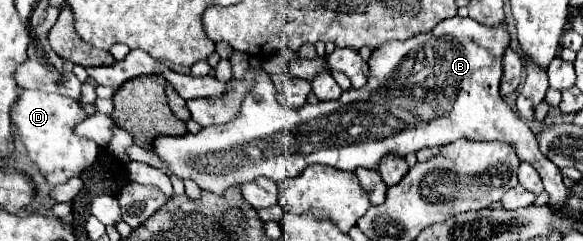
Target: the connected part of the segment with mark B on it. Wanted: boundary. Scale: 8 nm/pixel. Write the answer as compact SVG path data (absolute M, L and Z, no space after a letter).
M450 17L440 21L430 33L414 35L406 41L390 41L372 51L368 59L370 75L362 89L344 91L336 101L318 101L316 105L306 103L298 109L282 107L276 99L276 89L270 75L256 67L254 87L244 97L240 113L226 125L206 127L200 133L186 133L182 137L158 137L154 141L154 151L172 169L172 175L180 179L194 179L202 189L216 195L224 193L232 185L242 185L258 177L272 179L276 183L300 175L308 165L322 163L342 171L356 171L358 167L378 169L380 159L386 153L398 153L406 157L424 147L436 147L454 143L454 139L474 139L474 141L502 141L514 147L520 161L530 163L542 177L544 189L550 193L550 205L562 207L566 199L566 187L562 183L560 169L542 155L538 149L538 139L530 127L518 117L516 111L500 97L500 77L502 77L502 55L510 45L510 33L504 27L482 27L482 23L466 17Z

